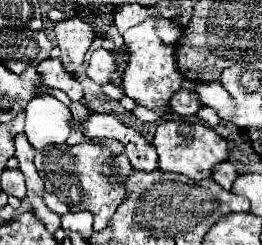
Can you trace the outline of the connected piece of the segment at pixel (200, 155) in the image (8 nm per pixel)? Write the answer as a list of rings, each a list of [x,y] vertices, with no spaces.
[[[168,120],[156,128],[154,148],[158,150],[158,168],[168,172],[178,172],[194,180],[210,178],[212,166],[222,160],[228,160],[228,144],[222,136],[218,136],[212,128],[202,122],[190,120]]]

